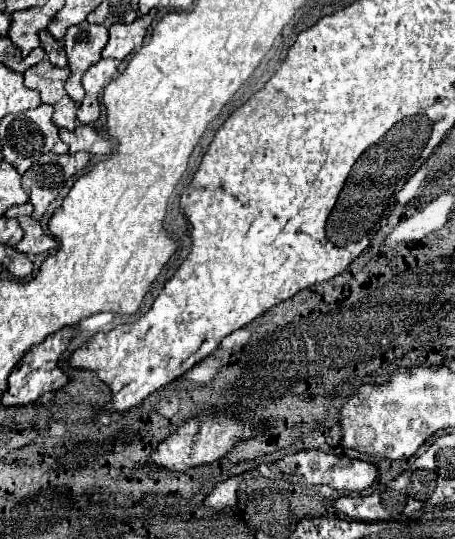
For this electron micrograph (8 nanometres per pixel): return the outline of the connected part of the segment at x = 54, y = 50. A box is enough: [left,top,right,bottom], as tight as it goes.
[40,30,68,68]

